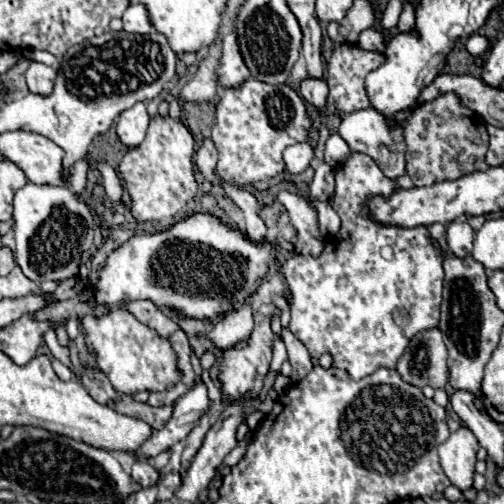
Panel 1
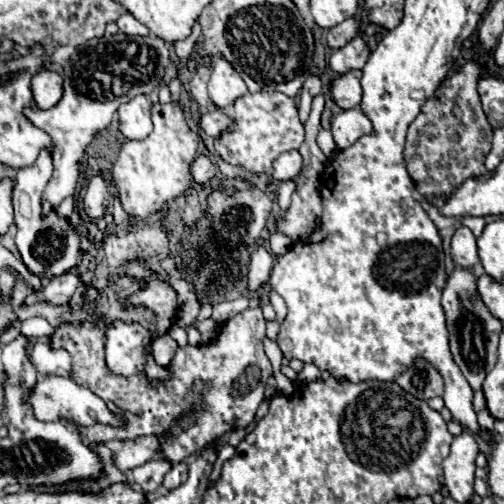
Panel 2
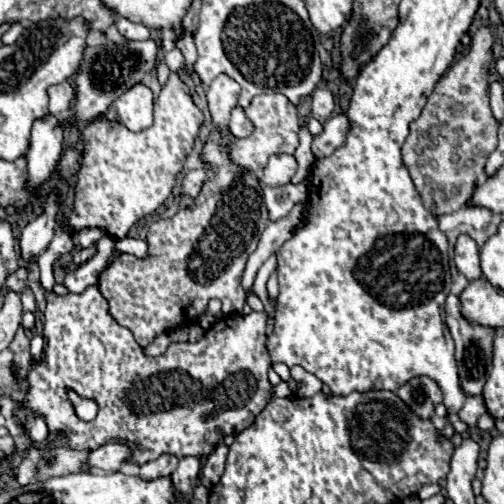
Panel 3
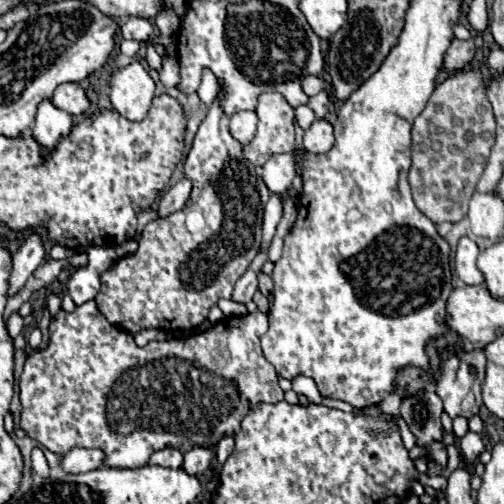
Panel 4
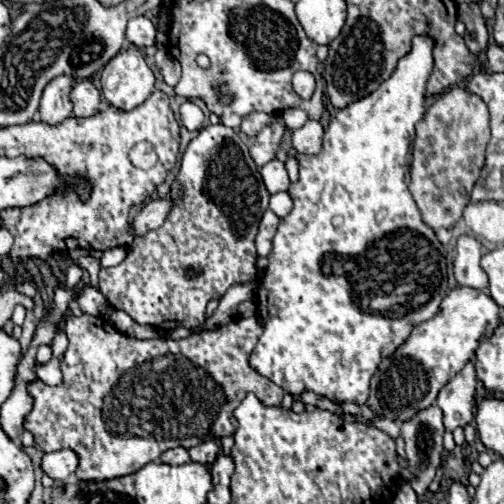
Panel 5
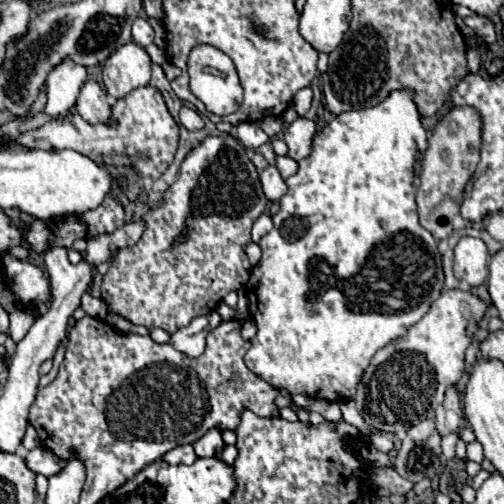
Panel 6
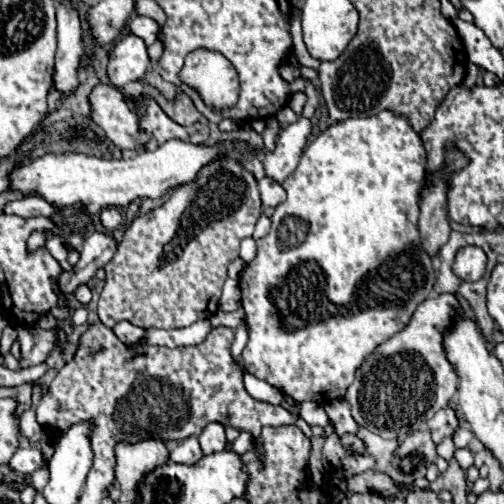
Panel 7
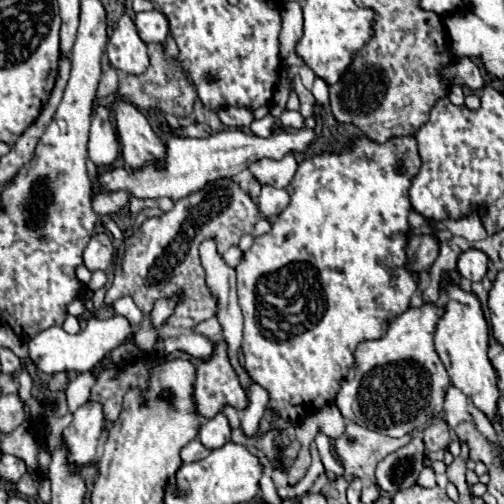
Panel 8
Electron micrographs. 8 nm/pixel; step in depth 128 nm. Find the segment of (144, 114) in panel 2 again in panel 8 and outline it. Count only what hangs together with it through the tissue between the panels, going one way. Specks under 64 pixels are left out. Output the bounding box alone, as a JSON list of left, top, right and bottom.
[106,16,148,74]

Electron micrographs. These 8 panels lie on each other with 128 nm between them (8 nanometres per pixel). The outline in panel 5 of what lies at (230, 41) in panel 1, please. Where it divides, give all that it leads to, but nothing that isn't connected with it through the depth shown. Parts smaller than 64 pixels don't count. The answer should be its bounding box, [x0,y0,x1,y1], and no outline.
[100,124,270,332]

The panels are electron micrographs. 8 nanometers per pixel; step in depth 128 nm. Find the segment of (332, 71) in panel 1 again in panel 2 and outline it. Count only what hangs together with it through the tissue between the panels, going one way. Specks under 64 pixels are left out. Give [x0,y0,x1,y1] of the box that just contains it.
[330,70,362,108]

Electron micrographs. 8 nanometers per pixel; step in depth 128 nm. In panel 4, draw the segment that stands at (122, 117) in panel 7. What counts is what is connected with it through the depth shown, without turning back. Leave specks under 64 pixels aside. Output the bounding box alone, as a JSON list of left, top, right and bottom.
[52,82,88,116]

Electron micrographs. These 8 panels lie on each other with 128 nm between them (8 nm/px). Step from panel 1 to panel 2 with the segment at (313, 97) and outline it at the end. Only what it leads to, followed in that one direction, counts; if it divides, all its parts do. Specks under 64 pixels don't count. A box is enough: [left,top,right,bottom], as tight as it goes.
[276,94,326,242]

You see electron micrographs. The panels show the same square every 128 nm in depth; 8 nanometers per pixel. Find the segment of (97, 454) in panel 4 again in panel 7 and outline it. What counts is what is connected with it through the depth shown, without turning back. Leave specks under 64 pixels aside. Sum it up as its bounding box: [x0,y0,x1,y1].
[8,446,46,474]

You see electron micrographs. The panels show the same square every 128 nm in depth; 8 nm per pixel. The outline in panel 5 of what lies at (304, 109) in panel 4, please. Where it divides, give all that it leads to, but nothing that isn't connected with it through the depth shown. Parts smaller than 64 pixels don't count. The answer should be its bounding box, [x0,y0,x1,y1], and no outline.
[282,108,308,130]

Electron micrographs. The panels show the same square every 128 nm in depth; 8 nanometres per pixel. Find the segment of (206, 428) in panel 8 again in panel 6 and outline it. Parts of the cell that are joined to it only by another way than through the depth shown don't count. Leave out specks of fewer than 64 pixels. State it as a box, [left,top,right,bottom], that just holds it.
[194,430,224,458]

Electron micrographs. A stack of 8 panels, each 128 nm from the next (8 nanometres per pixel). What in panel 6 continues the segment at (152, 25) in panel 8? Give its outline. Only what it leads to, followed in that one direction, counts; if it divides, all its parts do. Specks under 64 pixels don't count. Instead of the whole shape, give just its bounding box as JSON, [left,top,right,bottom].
[132,16,154,46]

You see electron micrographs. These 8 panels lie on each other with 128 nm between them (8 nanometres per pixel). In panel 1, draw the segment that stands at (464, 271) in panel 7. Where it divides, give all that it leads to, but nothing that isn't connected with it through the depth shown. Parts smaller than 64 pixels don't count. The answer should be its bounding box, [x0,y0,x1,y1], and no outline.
[446,220,474,258]

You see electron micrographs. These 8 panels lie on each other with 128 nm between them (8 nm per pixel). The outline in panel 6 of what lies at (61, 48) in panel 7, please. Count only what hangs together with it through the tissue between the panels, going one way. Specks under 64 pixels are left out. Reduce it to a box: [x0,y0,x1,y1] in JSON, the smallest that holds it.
[44,64,86,118]

